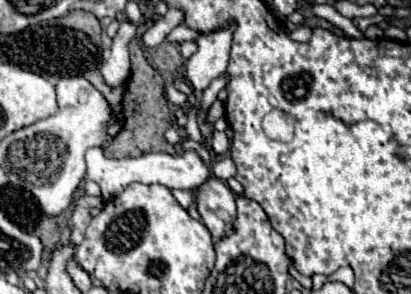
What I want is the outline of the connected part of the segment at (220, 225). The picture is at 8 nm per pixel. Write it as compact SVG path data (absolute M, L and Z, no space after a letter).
M219 178L207 180L199 192L195 192L197 208L201 212L201 222L209 228L215 240L221 240L235 232L235 194Z

